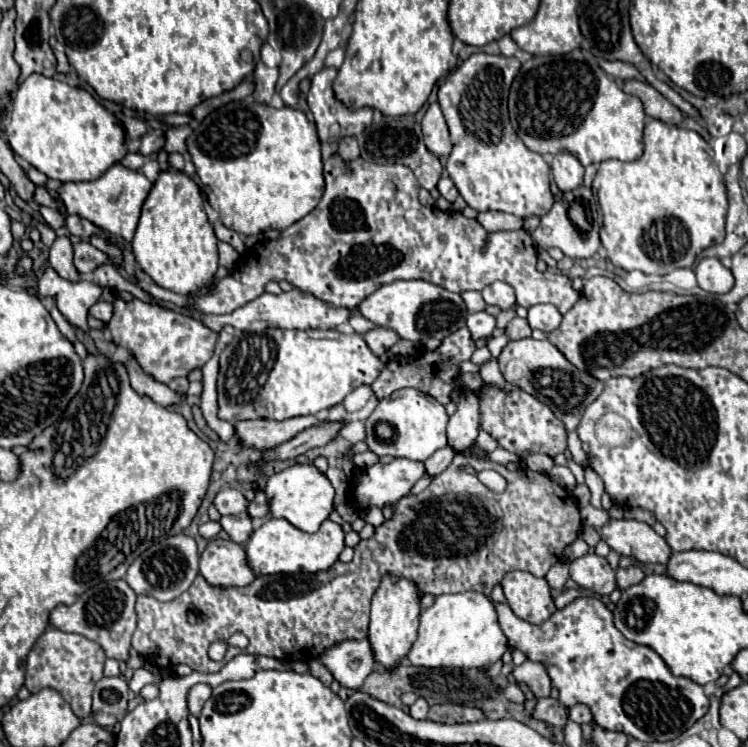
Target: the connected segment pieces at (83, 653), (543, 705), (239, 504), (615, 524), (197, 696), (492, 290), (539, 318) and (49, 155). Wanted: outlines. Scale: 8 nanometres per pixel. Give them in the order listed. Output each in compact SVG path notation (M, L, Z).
M48 628L30 650L26 660L26 688L34 694L42 688L54 688L62 694L62 698L70 704L72 712L78 718L90 716L92 704L92 690L96 682L104 676L104 650L96 646L96 642L80 636L80 634L66 634L56 628Z
M548 696L548 698L538 700L532 716L538 720L544 720L546 724L550 724L554 728L562 728L568 720L568 708L558 698Z
M226 488L220 490L214 498L214 506L222 516L230 516L230 514L240 514L246 512L248 508L248 500L242 496L240 490L236 488Z
M610 518L598 532L600 538L620 556L632 556L646 564L666 564L670 558L670 546L666 540L644 522Z
M196 684L196 686L190 688L190 692L188 692L188 708L190 708L190 712L194 716L200 714L204 702L210 698L210 692L212 692L212 688L208 684Z
M494 282L494 284L486 286L482 290L482 296L484 296L486 304L494 304L500 310L510 310L516 304L514 290L508 284L504 284L504 282Z
M536 304L528 308L528 324L532 328L552 332L560 326L560 322L562 322L562 314L554 304Z
M32 74L20 84L12 102L10 116L6 120L6 136L8 136L8 144L20 158L24 158L40 172L44 172L48 178L60 182L96 180L110 166L118 164L128 154L122 124L102 104L98 104L90 92L82 88L70 88L64 82L46 78L42 74Z

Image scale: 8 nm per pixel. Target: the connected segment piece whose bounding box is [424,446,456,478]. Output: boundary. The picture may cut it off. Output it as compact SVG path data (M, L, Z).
M450 446L440 448L436 454L432 454L432 456L424 462L424 464L426 464L426 474L428 474L430 478L438 476L442 470L446 470L446 468L450 466L454 454L456 454L456 452L454 452Z

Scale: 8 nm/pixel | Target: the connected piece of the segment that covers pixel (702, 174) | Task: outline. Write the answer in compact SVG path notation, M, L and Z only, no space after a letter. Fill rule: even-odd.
M650 120L644 128L642 142L644 151L640 160L602 162L591 188L604 214L599 236L608 252L608 260L624 270L640 270L654 276L664 276L676 268L692 266L704 248L724 240L728 194L722 172L704 150L708 144L696 132L670 126L662 120Z

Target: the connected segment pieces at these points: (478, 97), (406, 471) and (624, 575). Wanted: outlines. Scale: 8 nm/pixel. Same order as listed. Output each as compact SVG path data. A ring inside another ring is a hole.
M476 52L446 76L444 84L438 88L438 104L442 108L442 114L446 118L452 144L454 144L448 156L448 162L446 162L446 170L450 178L454 180L458 192L466 200L466 204L478 212L500 210L500 212L508 212L520 218L528 218L528 216L544 216L552 208L554 198L550 194L548 162L540 154L524 146L524 142L516 136L508 120L508 104L506 104L508 90L518 70L520 70L518 58L490 56L484 52Z
M396 458L390 464L374 464L358 472L354 484L354 504L358 510L394 506L424 476L424 464Z
M630 566L630 568L618 568L616 570L616 586L618 590L626 590L638 582L644 580L644 570L640 570L638 566Z

